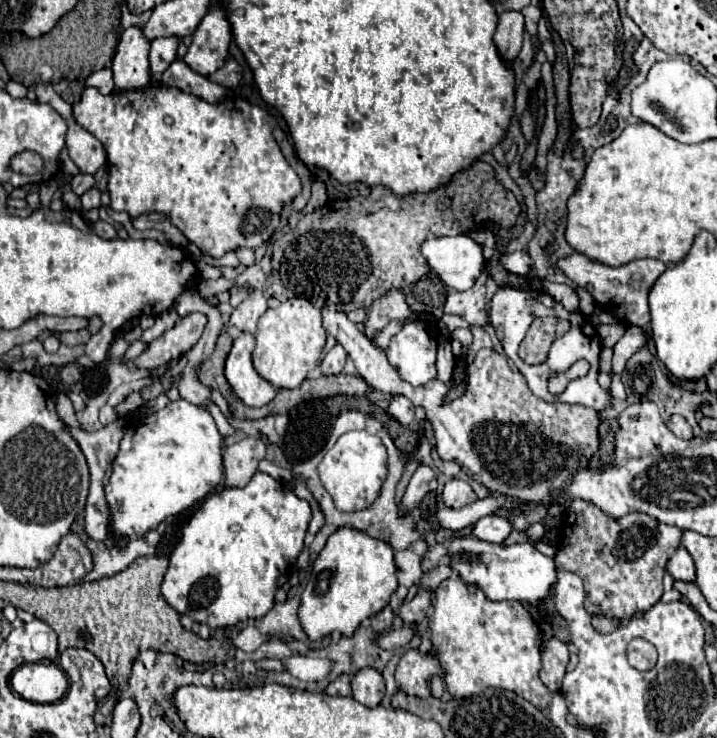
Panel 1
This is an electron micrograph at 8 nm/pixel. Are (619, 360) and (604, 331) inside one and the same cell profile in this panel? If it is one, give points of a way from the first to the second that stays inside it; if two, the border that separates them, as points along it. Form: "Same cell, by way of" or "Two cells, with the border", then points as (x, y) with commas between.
Two cells, with the border (613, 349), (613, 346), (615, 346), (615, 344), (623, 337), (623, 334), (625, 334), (627, 326)

